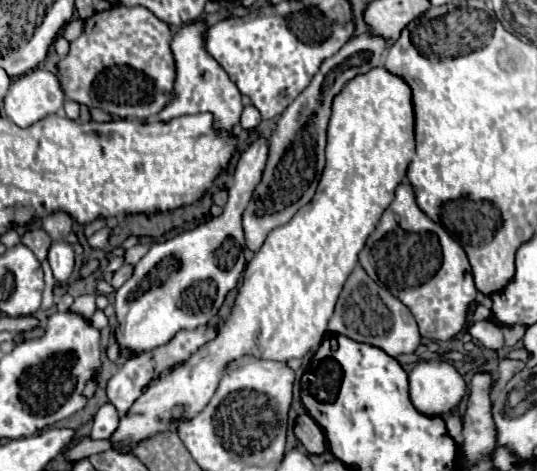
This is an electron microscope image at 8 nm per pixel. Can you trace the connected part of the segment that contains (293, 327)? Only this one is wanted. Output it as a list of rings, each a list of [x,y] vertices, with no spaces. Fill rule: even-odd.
[[[374,68],[368,74],[352,78],[332,104],[326,168],[322,172],[314,198],[306,206],[302,206],[288,224],[270,232],[264,246],[248,262],[236,306],[232,308],[230,316],[220,324],[216,340],[202,346],[198,354],[190,356],[186,362],[160,372],[160,376],[150,382],[150,388],[134,402],[128,416],[120,418],[118,430],[112,434],[114,446],[120,452],[130,452],[130,442],[166,430],[178,420],[196,416],[212,398],[228,362],[244,354],[268,360],[292,360],[306,356],[312,348],[318,348],[324,340],[326,326],[342,292],[342,286],[358,264],[358,252],[362,252],[366,238],[370,236],[370,232],[374,232],[382,212],[394,200],[394,192],[404,182],[406,168],[412,156],[414,110],[410,88],[406,86],[406,82],[384,68]]]

